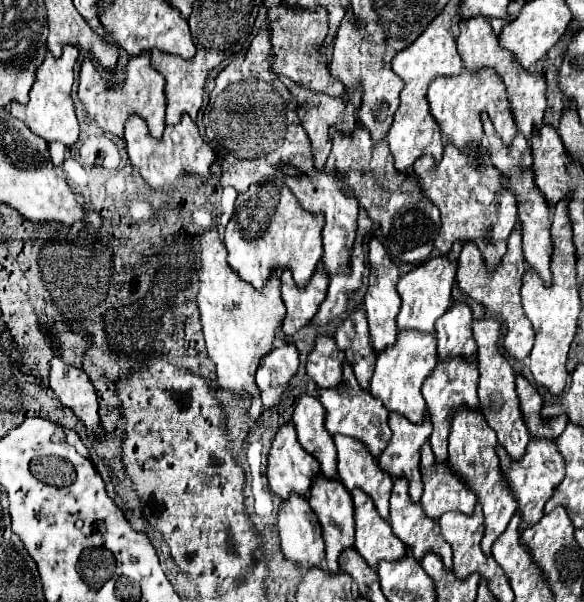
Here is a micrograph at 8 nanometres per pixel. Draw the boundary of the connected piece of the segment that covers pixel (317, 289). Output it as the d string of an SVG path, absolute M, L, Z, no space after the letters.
M318 269L312 275L306 289L298 289L294 285L290 271L282 273L282 299L286 305L286 319L282 331L286 337L292 337L304 325L310 323L310 319L316 315L320 303L326 297L326 289L328 289L328 275L322 269Z

